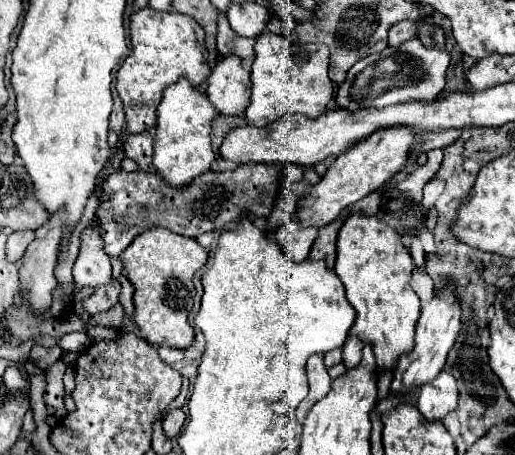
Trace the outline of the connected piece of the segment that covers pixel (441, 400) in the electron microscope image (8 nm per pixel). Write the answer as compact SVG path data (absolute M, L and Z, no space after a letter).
M441 372L433 382L427 382L419 392L417 408L427 420L443 420L447 412L457 408L457 382L449 372Z

